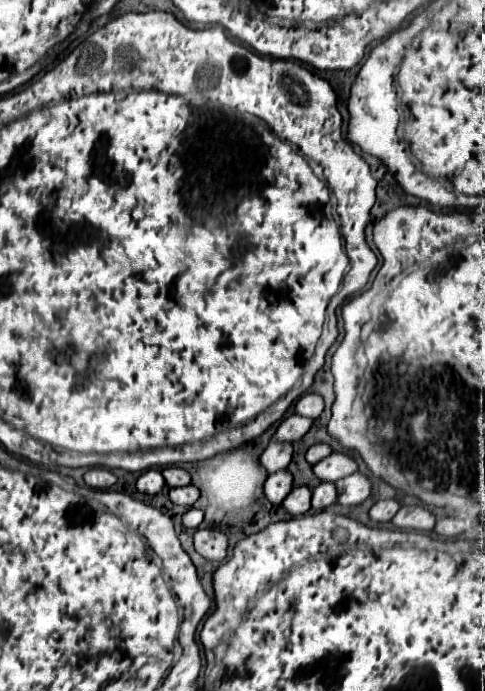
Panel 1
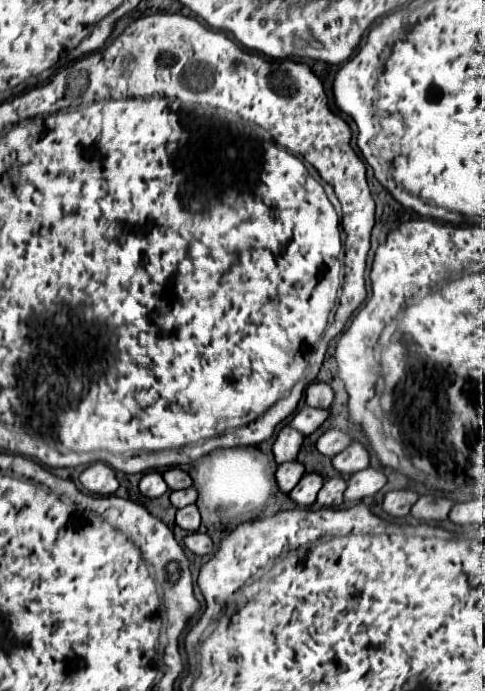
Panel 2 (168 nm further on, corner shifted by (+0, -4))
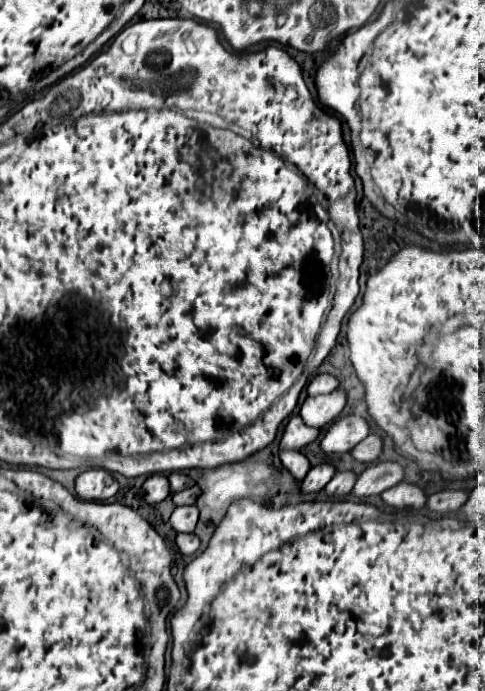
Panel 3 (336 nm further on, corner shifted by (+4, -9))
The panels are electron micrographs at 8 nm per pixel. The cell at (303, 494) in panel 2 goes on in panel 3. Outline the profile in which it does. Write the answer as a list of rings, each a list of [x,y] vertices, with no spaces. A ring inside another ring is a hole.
[[[320,463],[320,465],[312,467],[312,471],[308,471],[308,475],[304,477],[304,481],[302,481],[300,487],[302,487],[304,493],[320,491],[320,489],[324,489],[326,483],[334,477],[334,473],[336,473],[334,465],[330,465],[330,463]]]

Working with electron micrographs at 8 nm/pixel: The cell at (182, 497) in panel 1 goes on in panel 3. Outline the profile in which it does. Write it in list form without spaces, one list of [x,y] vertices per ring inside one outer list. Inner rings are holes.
[[[194,485],[194,487],[190,487],[190,489],[184,489],[184,491],[174,493],[174,497],[172,497],[172,499],[174,499],[174,503],[176,503],[176,505],[194,505],[200,493],[202,493],[202,491],[200,491],[200,487],[198,487],[198,485]]]

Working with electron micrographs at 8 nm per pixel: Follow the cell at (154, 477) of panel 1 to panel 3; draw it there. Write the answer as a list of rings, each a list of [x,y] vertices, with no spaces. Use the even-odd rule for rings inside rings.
[[[150,475],[144,481],[142,491],[144,491],[144,501],[150,505],[164,501],[170,495],[170,485],[168,485],[166,475]]]

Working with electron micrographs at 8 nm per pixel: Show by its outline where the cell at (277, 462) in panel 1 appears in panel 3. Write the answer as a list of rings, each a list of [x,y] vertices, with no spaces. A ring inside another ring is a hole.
[[[294,415],[288,425],[286,425],[286,431],[282,435],[282,441],[280,441],[280,447],[282,449],[302,449],[304,445],[312,443],[316,437],[318,437],[318,429],[316,427],[310,427],[302,421],[300,415]]]

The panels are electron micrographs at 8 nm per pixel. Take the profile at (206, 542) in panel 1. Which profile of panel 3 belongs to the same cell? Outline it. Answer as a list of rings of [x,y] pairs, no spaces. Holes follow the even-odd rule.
[[[178,533],[176,535],[176,547],[184,555],[194,555],[200,547],[200,539],[194,533]]]

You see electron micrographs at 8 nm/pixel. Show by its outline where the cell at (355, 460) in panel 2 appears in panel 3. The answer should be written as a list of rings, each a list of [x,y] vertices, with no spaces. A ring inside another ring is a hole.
[[[370,433],[364,441],[360,441],[360,443],[352,449],[354,459],[364,461],[364,463],[376,461],[380,453],[382,453],[382,437],[380,437],[378,433]]]

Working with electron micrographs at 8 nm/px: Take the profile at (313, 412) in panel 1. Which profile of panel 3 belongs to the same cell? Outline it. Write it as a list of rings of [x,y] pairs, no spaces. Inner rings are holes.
[[[322,373],[322,375],[316,375],[310,385],[308,385],[308,395],[324,395],[324,393],[330,393],[338,387],[338,379],[330,373]]]

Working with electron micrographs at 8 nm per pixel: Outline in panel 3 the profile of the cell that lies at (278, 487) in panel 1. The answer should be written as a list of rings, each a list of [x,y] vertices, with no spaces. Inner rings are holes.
[[[284,449],[284,451],[280,451],[280,459],[282,459],[282,465],[298,479],[298,481],[302,481],[304,477],[306,477],[306,473],[308,473],[308,469],[310,469],[310,461],[306,459],[306,455],[302,455],[300,451],[288,451],[288,449]]]

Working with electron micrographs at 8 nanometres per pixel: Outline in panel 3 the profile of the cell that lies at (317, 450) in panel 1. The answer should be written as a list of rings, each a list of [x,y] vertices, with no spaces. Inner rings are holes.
[[[346,415],[338,419],[322,439],[324,453],[348,453],[370,433],[368,421],[360,415]]]

